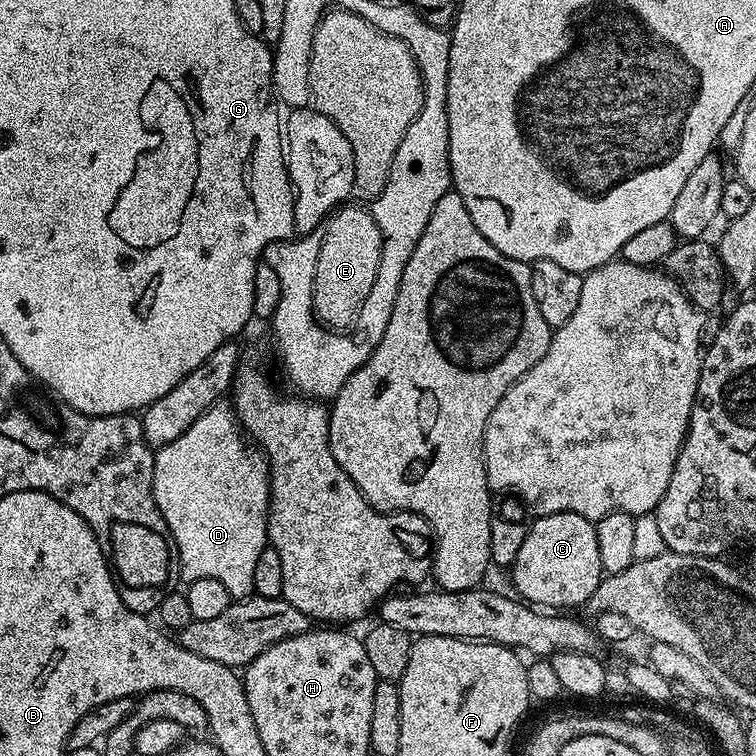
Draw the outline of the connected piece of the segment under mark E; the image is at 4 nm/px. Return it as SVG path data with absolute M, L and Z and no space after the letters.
M346 207L333 211L320 232L316 277L312 287L312 311L321 325L329 324L332 328L346 327L365 311L378 274L380 248L384 244L376 217L367 207Z

